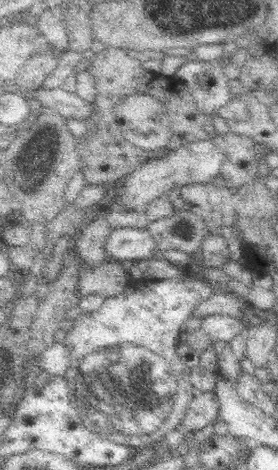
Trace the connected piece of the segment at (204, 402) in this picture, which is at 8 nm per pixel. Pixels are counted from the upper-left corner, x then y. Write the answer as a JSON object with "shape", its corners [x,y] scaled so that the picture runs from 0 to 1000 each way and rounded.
{"shape":[[[766,832],[705,834],[669,866],[662,891],[640,913],[651,919],[691,921],[759,902],[770,904],[788,887],[784,868],[777,840]]]}

